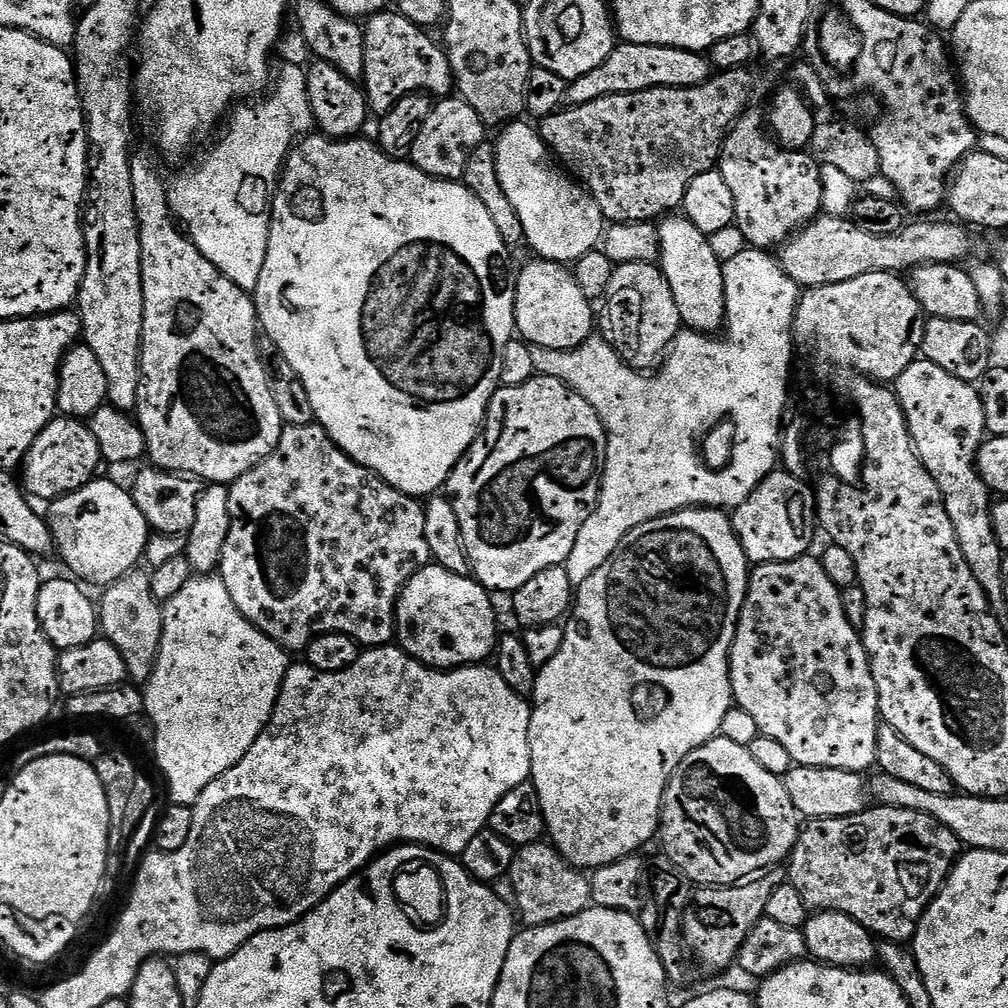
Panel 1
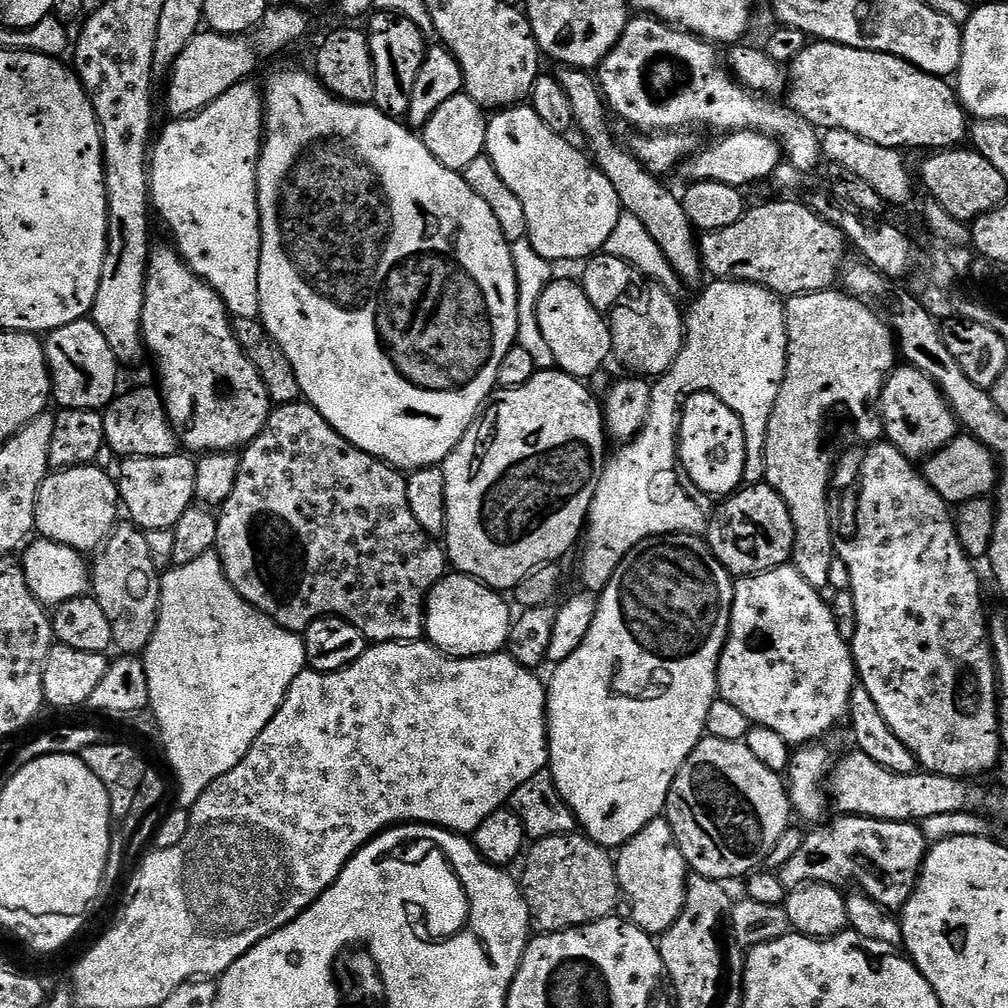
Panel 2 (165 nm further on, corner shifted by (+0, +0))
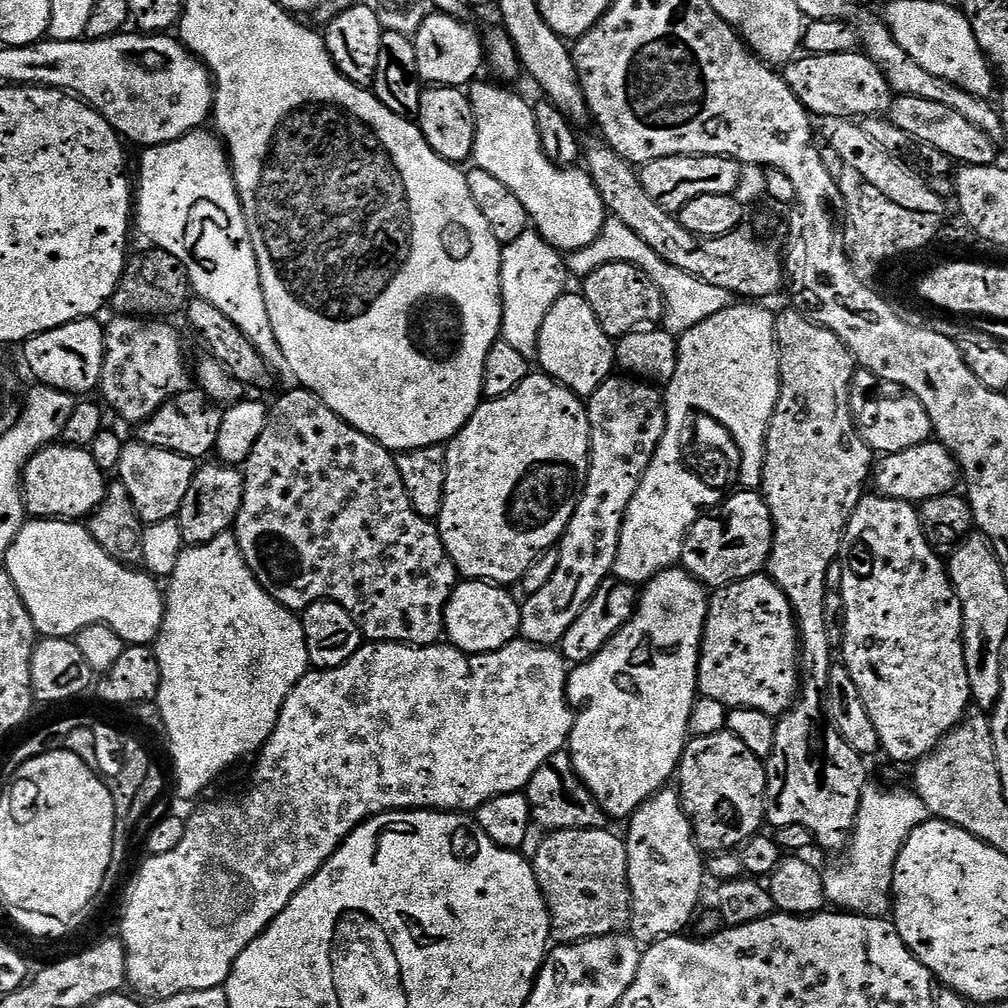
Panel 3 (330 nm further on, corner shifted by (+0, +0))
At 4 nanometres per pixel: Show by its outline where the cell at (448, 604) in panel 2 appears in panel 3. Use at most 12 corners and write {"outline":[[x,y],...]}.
{"outline":[[486,580],[457,583],[446,640],[465,654],[517,639],[520,604]]}

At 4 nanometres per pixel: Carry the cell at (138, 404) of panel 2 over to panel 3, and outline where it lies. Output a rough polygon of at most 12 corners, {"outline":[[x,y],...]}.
{"outline":[[202,390],[165,402],[139,443],[188,456],[215,449],[224,408]]}

